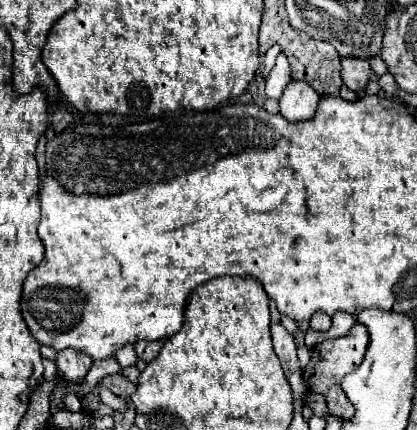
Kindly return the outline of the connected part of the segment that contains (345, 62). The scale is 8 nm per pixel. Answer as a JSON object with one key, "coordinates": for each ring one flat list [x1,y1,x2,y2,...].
{"coordinates":[[340,56,340,76,342,76,342,82,354,90,354,92,360,92,366,88,368,84,368,74,370,74,370,64,368,60,362,60,362,58,346,58,346,56]]}

